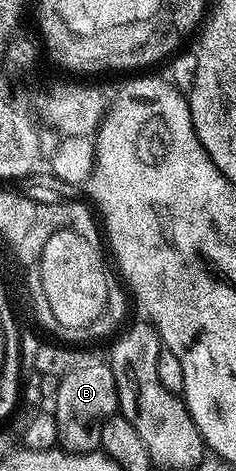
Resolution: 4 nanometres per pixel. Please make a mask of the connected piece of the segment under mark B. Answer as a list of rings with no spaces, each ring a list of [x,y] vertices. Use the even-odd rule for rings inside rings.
[[[91,357],[80,360],[75,370],[64,373],[59,381],[59,392],[52,396],[52,414],[58,426],[58,441],[65,450],[76,455],[89,455],[102,446],[100,433],[104,421],[118,411],[118,390],[116,377],[110,368],[109,358]]]

